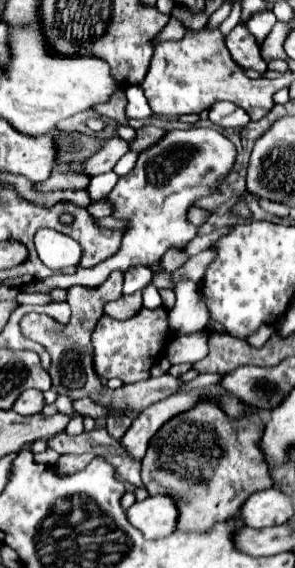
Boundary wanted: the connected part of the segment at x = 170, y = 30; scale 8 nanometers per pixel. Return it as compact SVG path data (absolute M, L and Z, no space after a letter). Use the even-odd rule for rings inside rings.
M172 18L172 22L170 22L170 24L162 30L162 34L158 36L156 44L158 44L158 42L164 42L164 40L180 40L180 38L184 36L184 32L186 32L184 26L182 26L178 20Z

